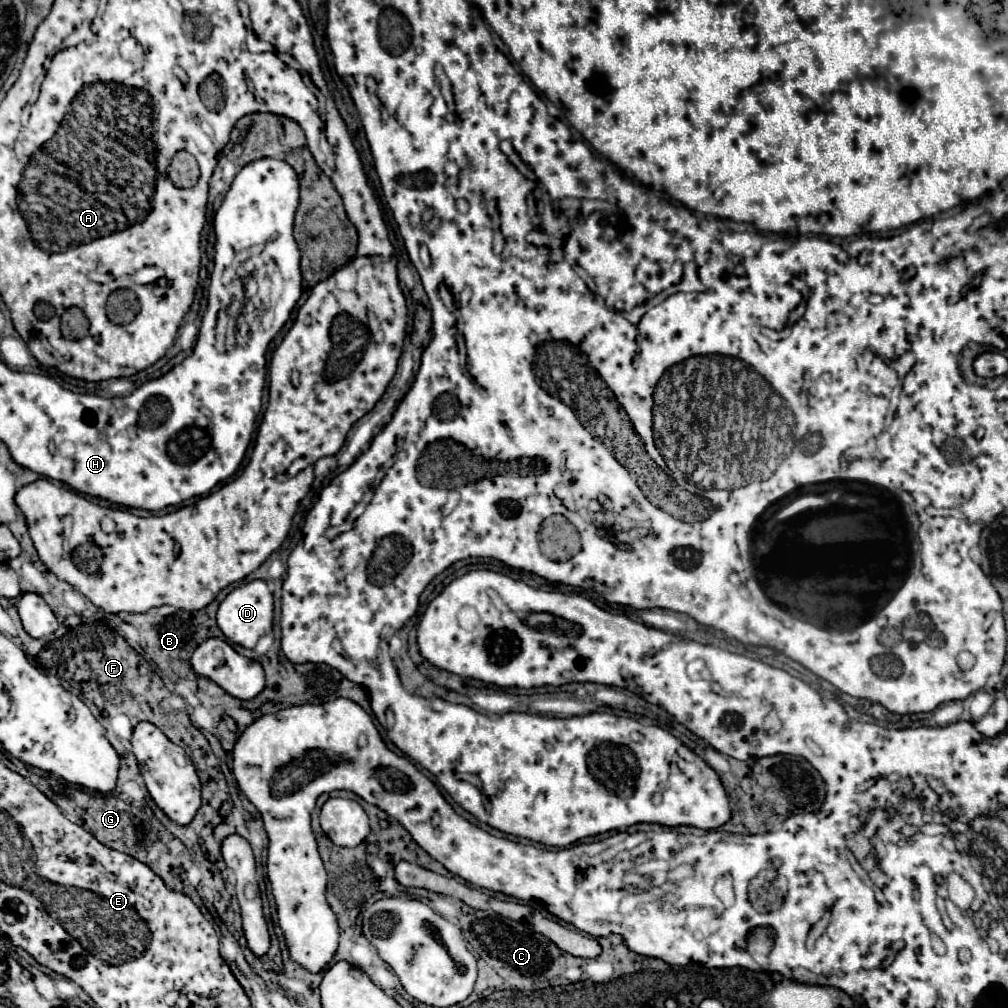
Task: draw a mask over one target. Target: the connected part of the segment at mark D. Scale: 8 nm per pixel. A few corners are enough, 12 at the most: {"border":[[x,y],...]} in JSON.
{"border":[[266,581],[238,585],[220,603],[226,639],[254,649],[272,631]]}

